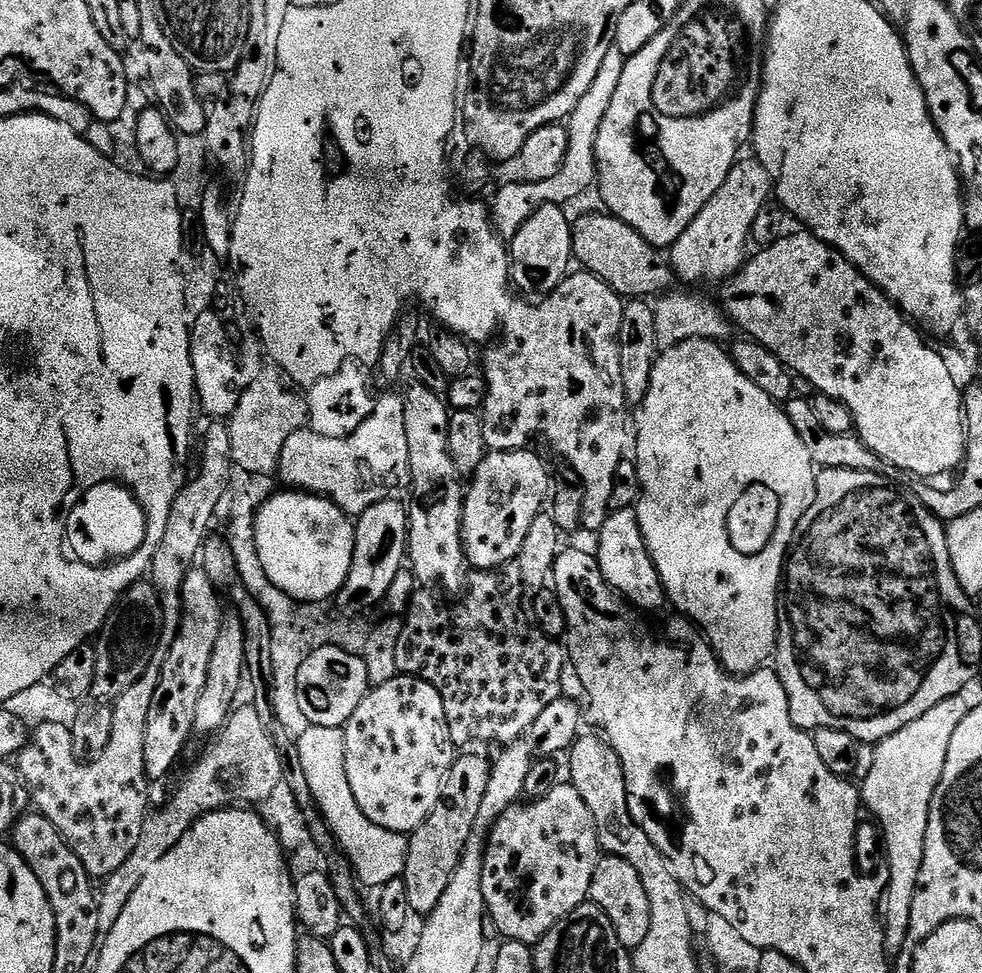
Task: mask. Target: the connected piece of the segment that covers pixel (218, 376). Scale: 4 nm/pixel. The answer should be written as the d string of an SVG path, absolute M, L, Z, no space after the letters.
M216 312L195 313L190 324L190 358L196 375L196 395L199 407L204 407L208 418L230 418L240 401L242 379L228 328Z

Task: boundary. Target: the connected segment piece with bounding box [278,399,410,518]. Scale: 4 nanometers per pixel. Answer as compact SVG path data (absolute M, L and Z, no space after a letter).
M386 399L383 400L383 403L380 404L378 409L376 410L376 414L372 417L368 423L364 424L363 428L360 428L360 432L356 433L355 439L348 440L348 444L346 445L338 445L338 444L329 444L325 445L323 439L320 434L316 434L311 430L301 430L299 432L295 432L294 434L290 434L290 439L286 442L286 446L282 446L282 454L280 455L280 467L278 469L278 480L281 485L287 486L292 490L299 490L302 492L310 492L313 494L319 494L321 496L327 496L329 500L333 500L339 508L341 508L344 512L347 512L349 517L356 518L359 517L361 512L364 512L370 506L374 506L380 500L387 500L389 497L393 495L392 492L395 488L400 488L409 483L410 473L408 470L408 451L406 450L406 418L404 417L404 402L403 400L399 403L396 403L396 400Z

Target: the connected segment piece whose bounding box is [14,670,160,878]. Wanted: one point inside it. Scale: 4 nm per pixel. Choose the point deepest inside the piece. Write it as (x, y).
(99, 806)

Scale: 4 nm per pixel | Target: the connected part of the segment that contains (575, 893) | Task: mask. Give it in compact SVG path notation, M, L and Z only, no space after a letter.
M570 782L557 783L548 794L538 800L513 804L511 808L507 808L500 815L498 822L492 825L484 846L484 865L482 866L482 874L480 875L480 885L482 886L484 906L487 915L490 917L491 927L493 924L501 932L499 935L504 940L517 940L529 946L535 945L559 920L566 918L580 904L585 903L589 899L592 891L594 870L596 869L596 863L600 859L602 859L602 849L600 847L596 823L594 822L594 814L590 814L586 802L582 802L582 794L578 794L578 790Z

